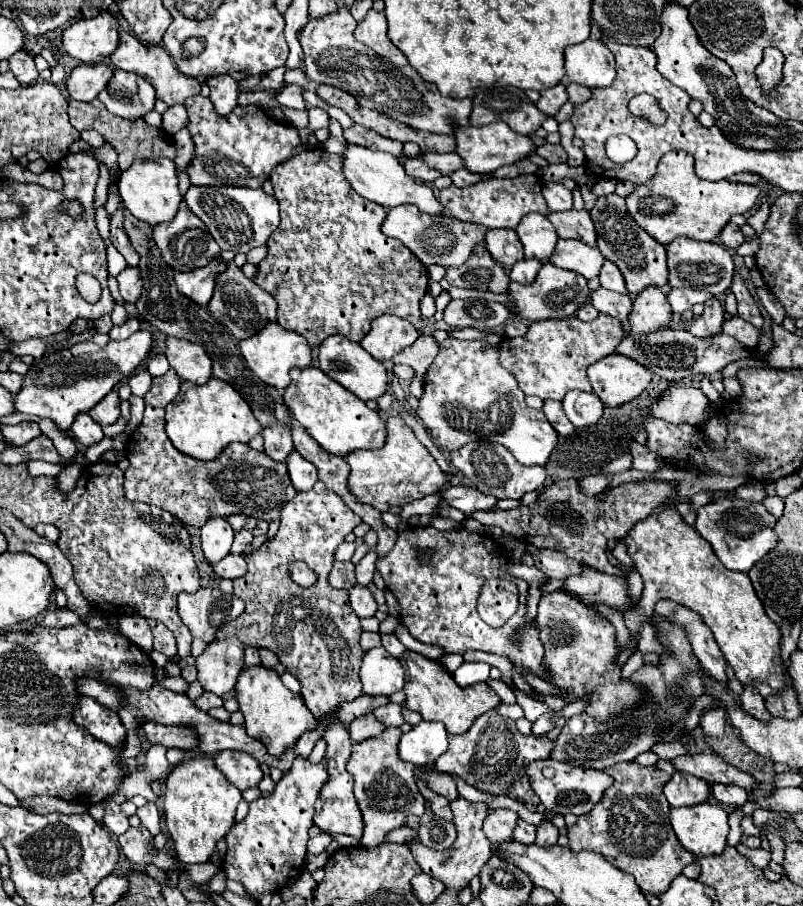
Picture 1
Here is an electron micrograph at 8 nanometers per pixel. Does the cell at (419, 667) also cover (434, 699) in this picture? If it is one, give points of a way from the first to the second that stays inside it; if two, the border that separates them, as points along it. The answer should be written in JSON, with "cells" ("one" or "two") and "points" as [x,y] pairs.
{"cells":"one","points":[[431,681]]}

